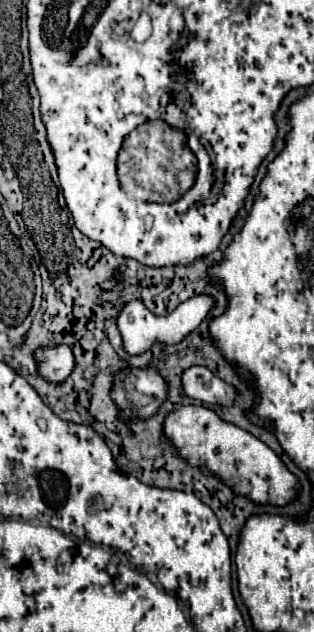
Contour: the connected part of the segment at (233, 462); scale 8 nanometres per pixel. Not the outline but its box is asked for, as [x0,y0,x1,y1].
[165,406,297,506]

